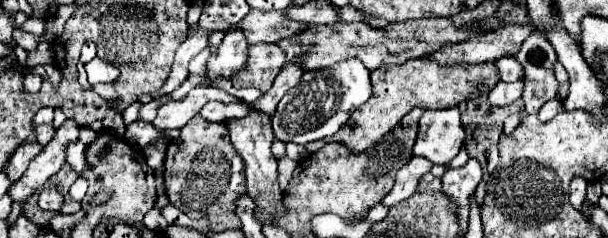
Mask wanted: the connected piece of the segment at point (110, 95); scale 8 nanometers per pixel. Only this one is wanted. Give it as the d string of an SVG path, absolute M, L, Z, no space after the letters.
M99 83L93 87L93 90L110 103L118 97L113 84Z

